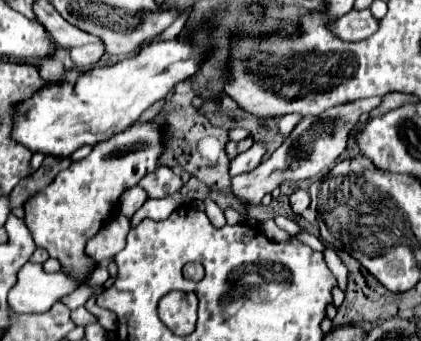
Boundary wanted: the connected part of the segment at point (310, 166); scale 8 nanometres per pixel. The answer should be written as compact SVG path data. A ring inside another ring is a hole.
M373 96L367 100L363 98L361 102L349 102L343 106L329 108L329 110L325 110L325 114L319 114L319 116L301 118L301 122L285 138L285 142L267 160L263 160L255 170L231 178L231 194L241 204L257 206L257 204L261 204L263 196L271 194L277 186L281 186L281 182L285 182L285 180L299 182L299 180L313 178L313 176L329 170L335 164L335 160L343 154L343 150L347 148L347 140L357 124L357 118L363 112L371 112L381 102L383 102L381 96Z

